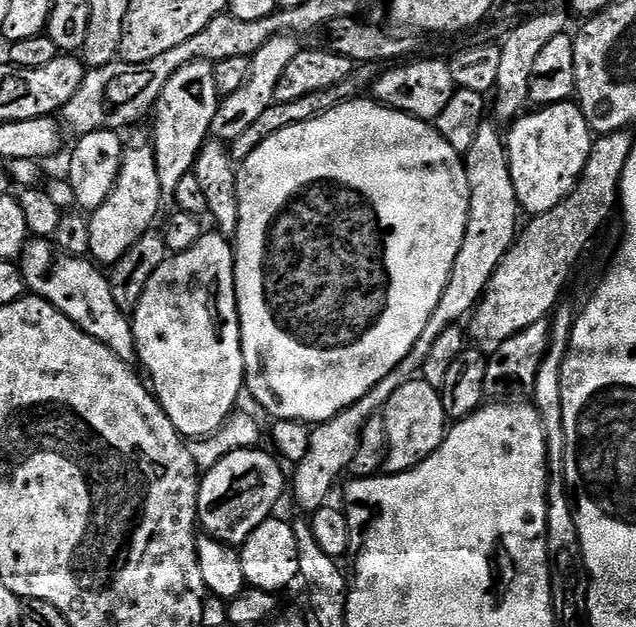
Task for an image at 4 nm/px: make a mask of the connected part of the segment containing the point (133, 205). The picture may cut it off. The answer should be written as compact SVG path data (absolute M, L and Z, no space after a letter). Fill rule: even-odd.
M151 143L125 147L118 182L114 190L102 202L102 206L91 209L87 217L90 226L90 250L88 256L97 265L111 266L142 238L142 234L153 231L156 219L161 219L162 188L158 186L158 166ZM160 216L160 217L159 217ZM105 264L105 265L104 265Z

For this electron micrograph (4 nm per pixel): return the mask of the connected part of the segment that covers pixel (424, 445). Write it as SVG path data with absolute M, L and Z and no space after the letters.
M423 378L406 382L399 390L394 390L394 394L384 403L382 415L388 439L388 457L384 467L389 473L409 472L440 449L446 435L440 389L430 386Z

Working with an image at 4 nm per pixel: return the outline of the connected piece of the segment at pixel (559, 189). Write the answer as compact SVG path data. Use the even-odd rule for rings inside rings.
M574 100L545 105L534 111L513 121L505 135L515 196L521 209L530 216L548 213L576 188L594 139L580 105Z

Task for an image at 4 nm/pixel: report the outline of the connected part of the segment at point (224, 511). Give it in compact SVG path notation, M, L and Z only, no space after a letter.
M239 449L226 455L213 469L203 473L196 503L198 524L218 542L239 546L262 522L273 515L276 503L286 496L286 472L271 451Z

